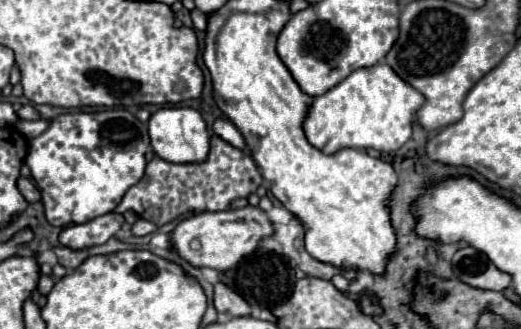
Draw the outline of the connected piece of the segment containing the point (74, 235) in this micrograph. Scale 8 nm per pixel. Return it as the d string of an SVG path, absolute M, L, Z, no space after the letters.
M105 214L101 218L95 218L87 224L73 224L67 226L61 234L59 234L59 242L67 248L73 250L81 250L81 248L89 248L95 244L105 244L111 236L115 236L115 232L123 226L123 216L119 214Z

